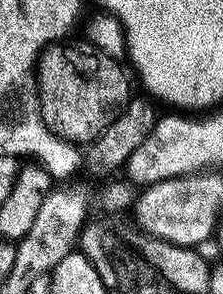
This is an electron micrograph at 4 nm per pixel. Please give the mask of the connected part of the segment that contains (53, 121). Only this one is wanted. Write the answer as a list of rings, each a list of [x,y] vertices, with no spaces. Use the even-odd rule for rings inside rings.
[[[58,44],[49,47],[41,55],[41,61],[37,63],[37,88],[41,95],[41,118],[49,131],[59,136],[64,142],[74,144],[92,144],[107,132],[117,117],[125,111],[125,107],[131,101],[129,94],[129,78],[120,61],[102,57],[99,62],[93,62],[89,54],[81,50],[72,50],[69,44]],[[77,66],[85,66],[85,74]]]

